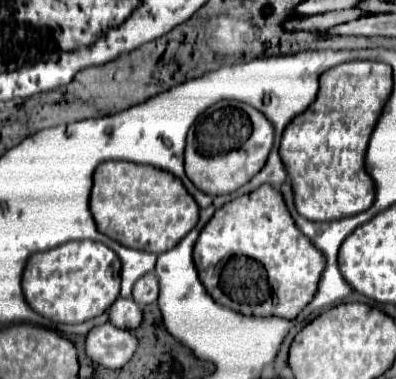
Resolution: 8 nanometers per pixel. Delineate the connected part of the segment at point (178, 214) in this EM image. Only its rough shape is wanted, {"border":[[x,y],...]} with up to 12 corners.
{"border":[[108,160],[90,212],[104,236],[162,254],[200,208],[170,172]]}

